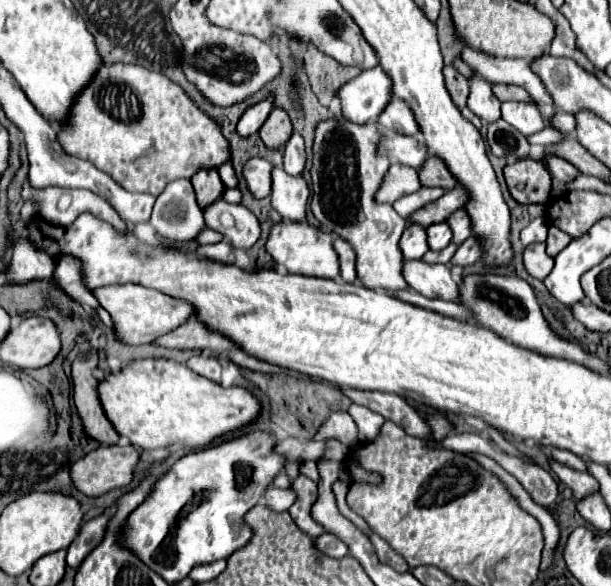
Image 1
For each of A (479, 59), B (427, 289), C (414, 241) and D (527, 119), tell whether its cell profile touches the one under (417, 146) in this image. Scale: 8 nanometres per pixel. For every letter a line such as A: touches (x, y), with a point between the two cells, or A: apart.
A: apart
B: apart
C: apart
D: apart

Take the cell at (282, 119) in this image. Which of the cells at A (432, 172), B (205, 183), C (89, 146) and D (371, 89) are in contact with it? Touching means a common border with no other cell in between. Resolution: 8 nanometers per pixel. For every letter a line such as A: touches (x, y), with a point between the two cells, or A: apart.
A: apart
B: apart
C: apart
D: apart

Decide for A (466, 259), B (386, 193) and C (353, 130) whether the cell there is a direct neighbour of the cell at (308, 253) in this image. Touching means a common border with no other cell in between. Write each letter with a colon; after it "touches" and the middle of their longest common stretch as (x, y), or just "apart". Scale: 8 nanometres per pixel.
A: apart
B: apart
C: touches (328, 231)

